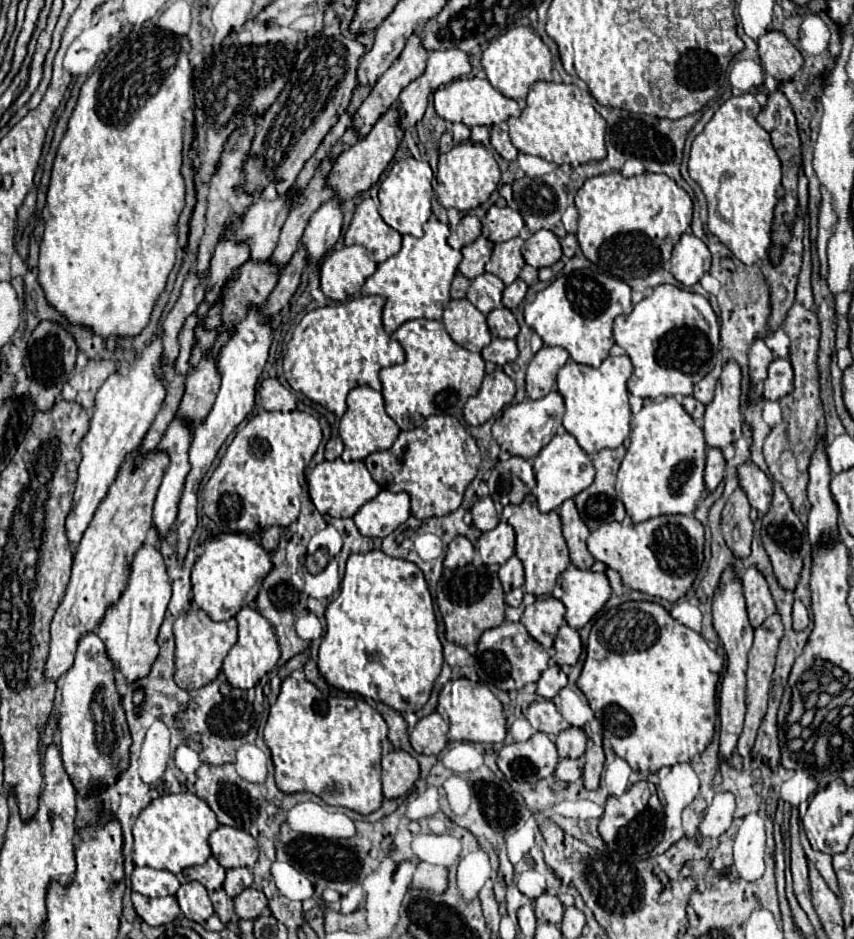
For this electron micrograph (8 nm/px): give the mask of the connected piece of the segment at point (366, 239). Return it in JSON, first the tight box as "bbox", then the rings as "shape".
{"bbox":[345,198,401,262],"shape":[[[365,198],[345,232],[345,246],[359,244],[369,250],[375,262],[383,262],[389,256],[397,254],[401,248],[401,234],[387,226],[377,212],[377,206],[371,198]]]}

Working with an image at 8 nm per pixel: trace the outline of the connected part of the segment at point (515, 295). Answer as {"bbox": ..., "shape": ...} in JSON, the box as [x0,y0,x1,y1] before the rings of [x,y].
{"bbox":[503,278,527,310],"shape":[[[517,278],[511,286],[507,286],[503,290],[503,306],[509,310],[517,308],[521,304],[521,300],[525,298],[525,292],[527,292],[527,284],[521,278]]]}

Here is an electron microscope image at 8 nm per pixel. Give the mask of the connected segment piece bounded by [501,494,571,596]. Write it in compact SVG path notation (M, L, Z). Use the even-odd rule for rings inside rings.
M533 494L525 496L525 500L517 506L509 504L501 512L501 520L511 524L515 528L517 546L515 554L525 566L525 590L535 596L549 596L555 588L557 576L569 566L569 550L565 544L565 538L561 534L561 520L559 514L553 510L549 514L541 514L537 508L537 500Z

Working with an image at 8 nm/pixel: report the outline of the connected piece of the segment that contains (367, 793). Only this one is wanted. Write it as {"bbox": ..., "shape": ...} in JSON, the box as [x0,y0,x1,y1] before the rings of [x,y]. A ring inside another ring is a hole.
{"bbox":[265,676,387,814],"shape":[[[287,676],[281,682],[281,690],[279,690],[275,702],[269,708],[269,718],[267,718],[267,724],[265,724],[265,744],[271,750],[271,760],[273,760],[273,766],[275,766],[275,782],[277,782],[277,788],[283,790],[285,794],[311,792],[311,794],[319,796],[321,800],[325,800],[331,806],[343,806],[343,808],[355,810],[359,814],[371,814],[371,812],[375,812],[381,806],[381,802],[383,802],[383,792],[381,792],[381,748],[383,746],[381,746],[381,742],[385,738],[385,732],[387,732],[385,720],[361,696],[351,696],[351,694],[347,694],[347,696],[331,696],[331,694],[323,694],[313,682],[309,682],[309,680],[297,682],[295,678]]]}

